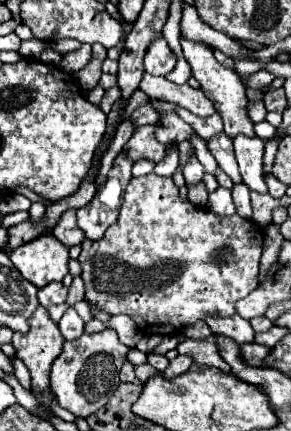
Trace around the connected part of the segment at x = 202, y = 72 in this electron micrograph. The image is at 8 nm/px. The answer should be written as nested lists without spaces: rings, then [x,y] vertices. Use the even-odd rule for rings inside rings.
[[[181,36],[181,48],[183,48],[183,56],[191,66],[191,74],[193,78],[201,84],[201,90],[205,92],[207,98],[213,100],[215,110],[221,114],[223,124],[225,124],[225,132],[235,138],[237,134],[245,134],[245,136],[255,136],[253,132],[253,122],[247,116],[247,96],[245,96],[245,86],[241,84],[241,78],[237,72],[233,72],[231,68],[219,64],[213,56],[213,48],[207,48],[207,44],[195,44],[191,40],[183,40]]]

